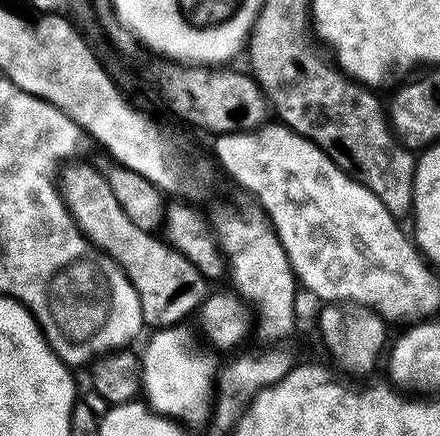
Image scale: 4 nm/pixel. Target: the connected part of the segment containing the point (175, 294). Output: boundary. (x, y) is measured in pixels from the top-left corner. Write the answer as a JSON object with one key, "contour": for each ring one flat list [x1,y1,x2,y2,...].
{"contour":[[93,167,62,170,59,175,59,194,71,217,87,242,99,249,123,269,141,302,141,322,146,328,160,329,184,324,189,314,205,302,207,280,183,254,176,251,160,234,139,229,123,213,111,185,104,174]]}

